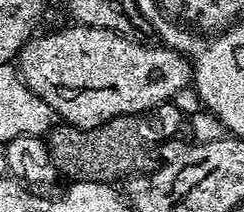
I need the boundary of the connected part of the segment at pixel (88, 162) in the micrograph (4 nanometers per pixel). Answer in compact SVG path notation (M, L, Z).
M167 103L157 105L155 109L147 109L145 113L129 113L123 117L117 117L95 129L76 129L73 125L58 123L50 130L45 143L50 153L50 165L54 169L58 168L66 179L118 183L118 180L121 182L129 178L137 170L134 169L137 165L142 165L149 159L150 145L158 145L161 141L168 140L181 125L183 128L184 117L182 121L181 111L174 106L174 103Z

